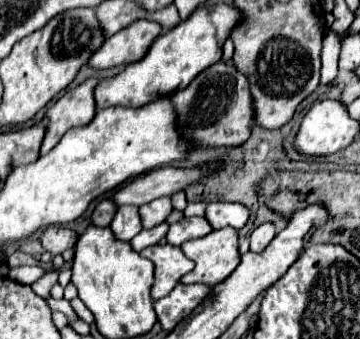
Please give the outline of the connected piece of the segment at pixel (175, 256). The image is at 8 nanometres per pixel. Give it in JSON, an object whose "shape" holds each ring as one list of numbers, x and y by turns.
{"shape":[[166,243,146,247,140,251,140,255,148,257,154,263,154,299,166,297,176,287,180,277,194,269,194,263,188,257,184,257,180,247,172,247]]}

